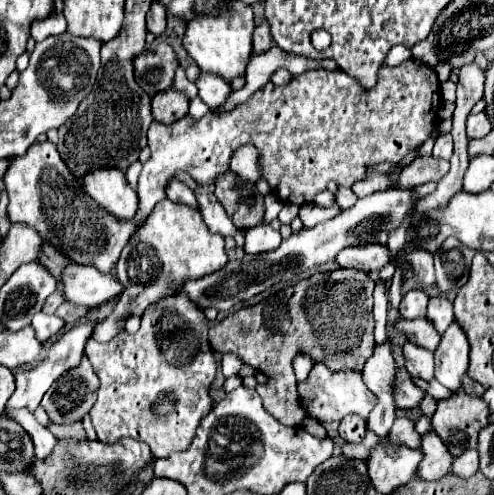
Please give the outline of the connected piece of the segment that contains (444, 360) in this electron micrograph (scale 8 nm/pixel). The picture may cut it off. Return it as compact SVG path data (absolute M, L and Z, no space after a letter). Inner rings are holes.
M454 321L448 331L444 331L440 345L434 351L436 379L450 391L456 391L456 387L460 387L460 379L468 369L468 351L468 337Z

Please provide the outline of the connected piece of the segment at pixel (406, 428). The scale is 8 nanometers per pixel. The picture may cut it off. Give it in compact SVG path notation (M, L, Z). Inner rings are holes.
M398 417L396 421L394 421L394 427L392 427L394 431L390 431L390 437L392 437L392 441L394 443L404 443L404 445L408 445L408 447L412 447L412 449L418 449L420 447L420 435L416 433L416 429L414 429L414 423L410 421L410 419L406 419L406 417Z

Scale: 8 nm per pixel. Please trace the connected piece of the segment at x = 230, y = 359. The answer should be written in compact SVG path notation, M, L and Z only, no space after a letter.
M232 353L222 355L222 373L224 373L224 377L230 377L230 375L238 373L240 365L242 365L242 361L236 355L232 355Z

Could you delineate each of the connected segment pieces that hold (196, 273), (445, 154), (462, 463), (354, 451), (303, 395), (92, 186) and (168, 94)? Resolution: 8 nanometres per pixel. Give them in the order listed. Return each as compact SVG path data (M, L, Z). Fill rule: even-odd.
M162 199L146 219L146 223L130 237L128 245L124 247L116 271L116 279L120 281L124 291L112 315L94 329L92 337L100 343L110 341L116 333L122 331L122 327L118 327L120 315L124 317L130 313L140 313L140 307L144 311L158 299L172 295L174 285L178 287L186 279L200 279L204 275L210 275L222 269L226 263L228 257L224 251L224 239L208 231L208 225L204 223L200 211L184 203Z
M438 133L432 155L436 159L450 159L452 155L452 135L450 133Z
M476 449L464 451L464 455L454 459L452 471L458 473L460 477L470 477L474 473L474 469L478 469L478 451Z
M366 433L366 437L364 437L360 443L344 443L344 445L342 445L344 457L348 457L348 459L366 459L368 453L370 453L370 449L374 447L374 443L372 443L372 441L376 441L374 437L376 437L376 435Z
M314 363L308 377L298 383L298 401L308 417L318 419L320 423L340 423L350 413L356 413L366 419L376 405L376 395L368 391L360 371L330 371L324 363Z
M96 167L82 177L86 193L104 209L108 209L118 219L134 217L138 209L138 195L130 187L126 175L116 171L116 167Z
M176 89L156 93L152 97L152 115L158 123L174 123L188 113L188 99Z

